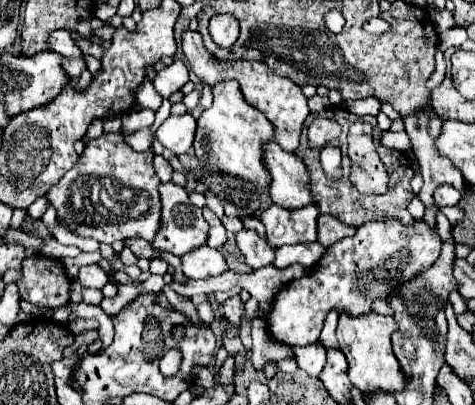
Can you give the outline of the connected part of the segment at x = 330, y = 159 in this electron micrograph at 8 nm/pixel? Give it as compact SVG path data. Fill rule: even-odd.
M326 145L326 147L322 149L322 155L320 155L320 157L322 157L322 159L320 159L320 165L322 165L326 177L332 179L332 181L340 179L340 175L342 175L342 169L340 169L342 153L340 153L340 149L338 149L338 147L332 147L332 145Z

